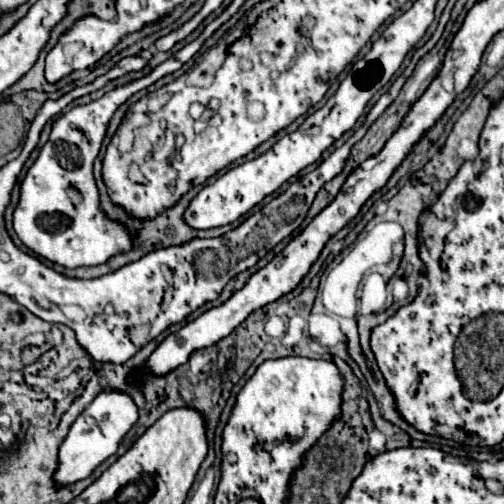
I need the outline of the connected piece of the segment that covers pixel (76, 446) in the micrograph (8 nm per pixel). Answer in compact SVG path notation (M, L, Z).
M117 390L113 392L101 392L73 422L69 434L65 436L63 444L59 446L59 464L53 472L53 484L55 488L71 486L79 480L85 480L91 476L91 472L105 462L111 454L117 452L117 446L121 438L129 432L129 428L137 422L139 410L133 404L133 400L127 394L121 394Z

